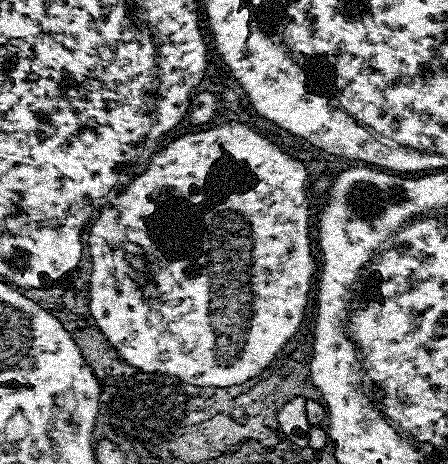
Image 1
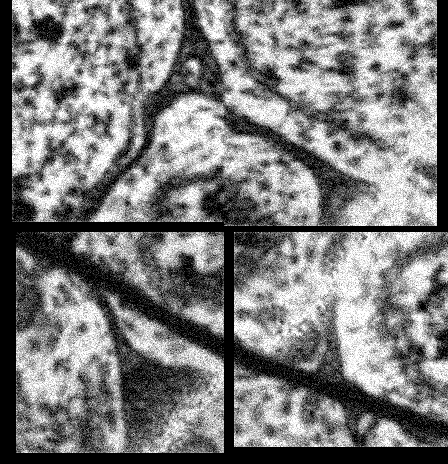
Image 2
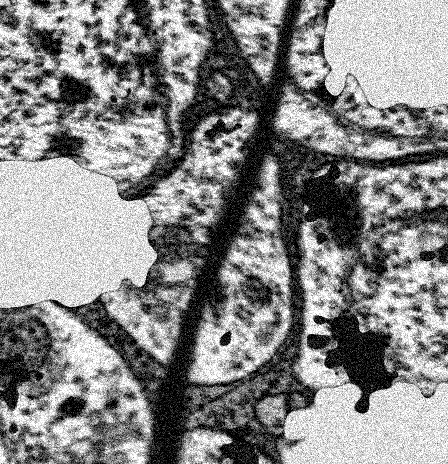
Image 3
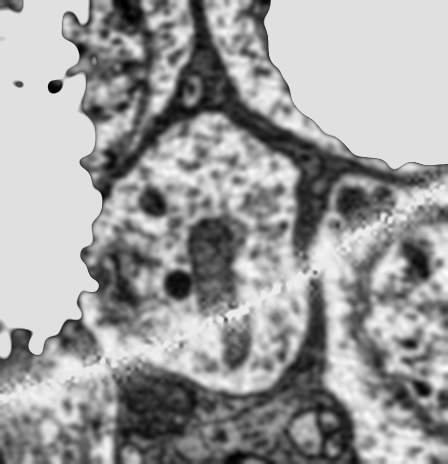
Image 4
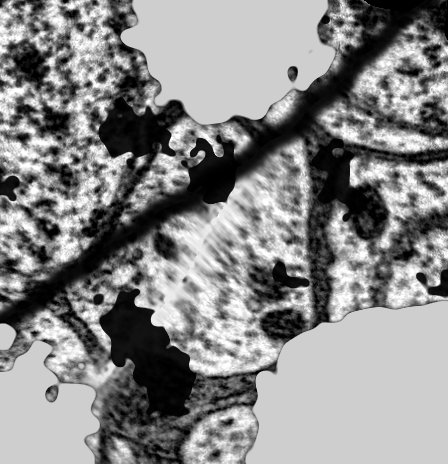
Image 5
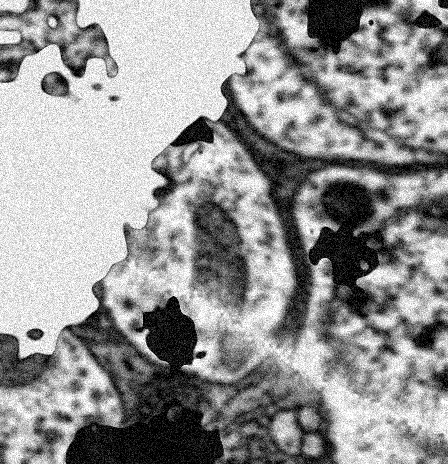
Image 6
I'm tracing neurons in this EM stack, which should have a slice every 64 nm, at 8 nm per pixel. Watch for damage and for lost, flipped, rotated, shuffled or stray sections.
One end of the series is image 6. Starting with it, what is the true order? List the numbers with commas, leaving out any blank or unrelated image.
6, 1, 4, 3, 5, 2

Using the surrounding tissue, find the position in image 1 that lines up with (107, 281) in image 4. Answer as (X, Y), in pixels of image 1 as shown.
(118, 271)

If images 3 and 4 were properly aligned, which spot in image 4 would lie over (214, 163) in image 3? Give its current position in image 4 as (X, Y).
(167, 165)

